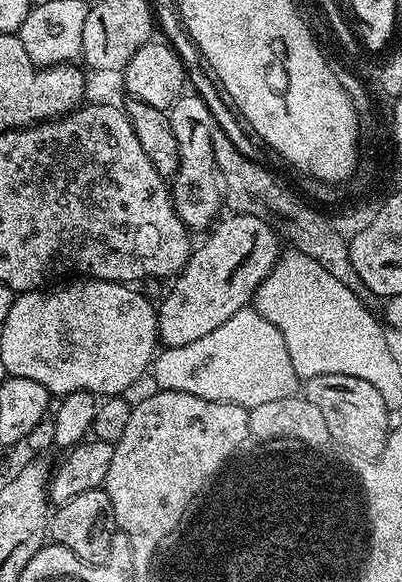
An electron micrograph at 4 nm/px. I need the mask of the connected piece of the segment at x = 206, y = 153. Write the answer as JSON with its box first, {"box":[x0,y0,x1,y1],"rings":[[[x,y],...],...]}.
{"box":[168,92,223,231],"rings":[[[196,92],[182,93],[168,111],[171,132],[175,136],[179,150],[179,164],[171,179],[173,207],[190,231],[208,231],[218,221],[217,213],[223,210],[221,179],[217,176],[213,132],[215,123],[205,101]]]}

